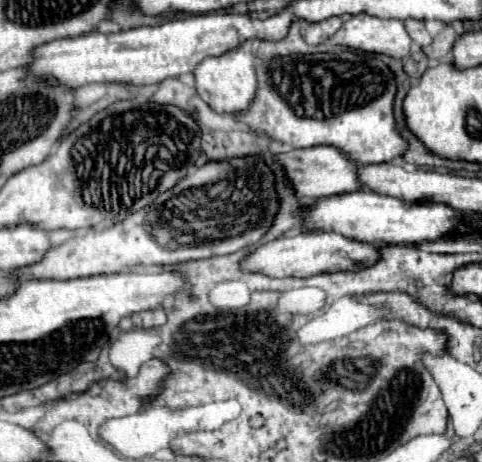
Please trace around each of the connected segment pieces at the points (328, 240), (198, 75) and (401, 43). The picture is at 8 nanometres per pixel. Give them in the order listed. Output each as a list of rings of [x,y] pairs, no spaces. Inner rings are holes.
[[[301,232],[289,238],[271,240],[241,260],[243,272],[259,272],[269,278],[307,278],[321,272],[337,272],[337,270],[361,270],[379,260],[379,246],[349,240],[335,232]]]
[[[251,40],[247,44],[241,44],[235,48],[235,52],[225,52],[223,56],[209,56],[203,60],[193,76],[195,76],[195,88],[197,94],[217,112],[217,114],[235,114],[245,108],[249,108],[255,90],[257,90],[257,80],[255,80],[255,66],[253,66],[253,50],[251,50]]]
[[[357,14],[343,22],[329,42],[391,58],[403,58],[411,50],[411,38],[401,20],[383,20],[369,14]]]

